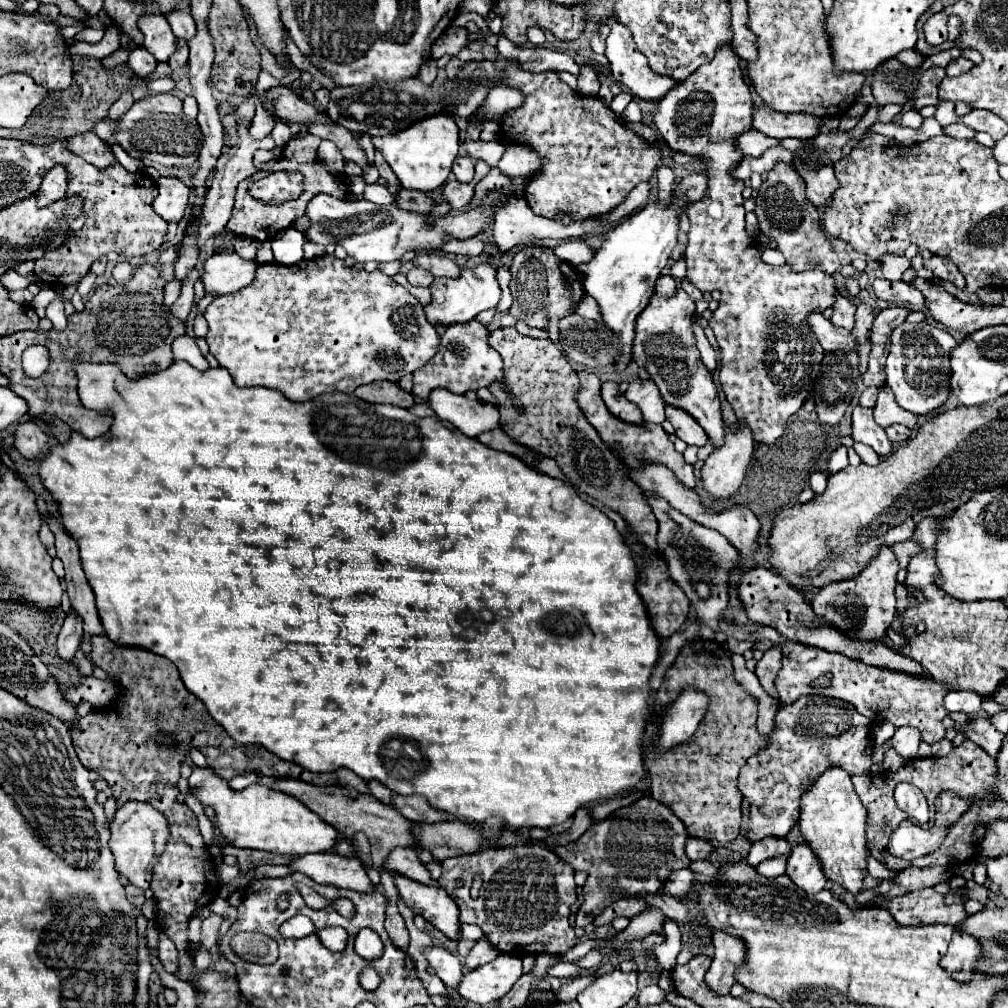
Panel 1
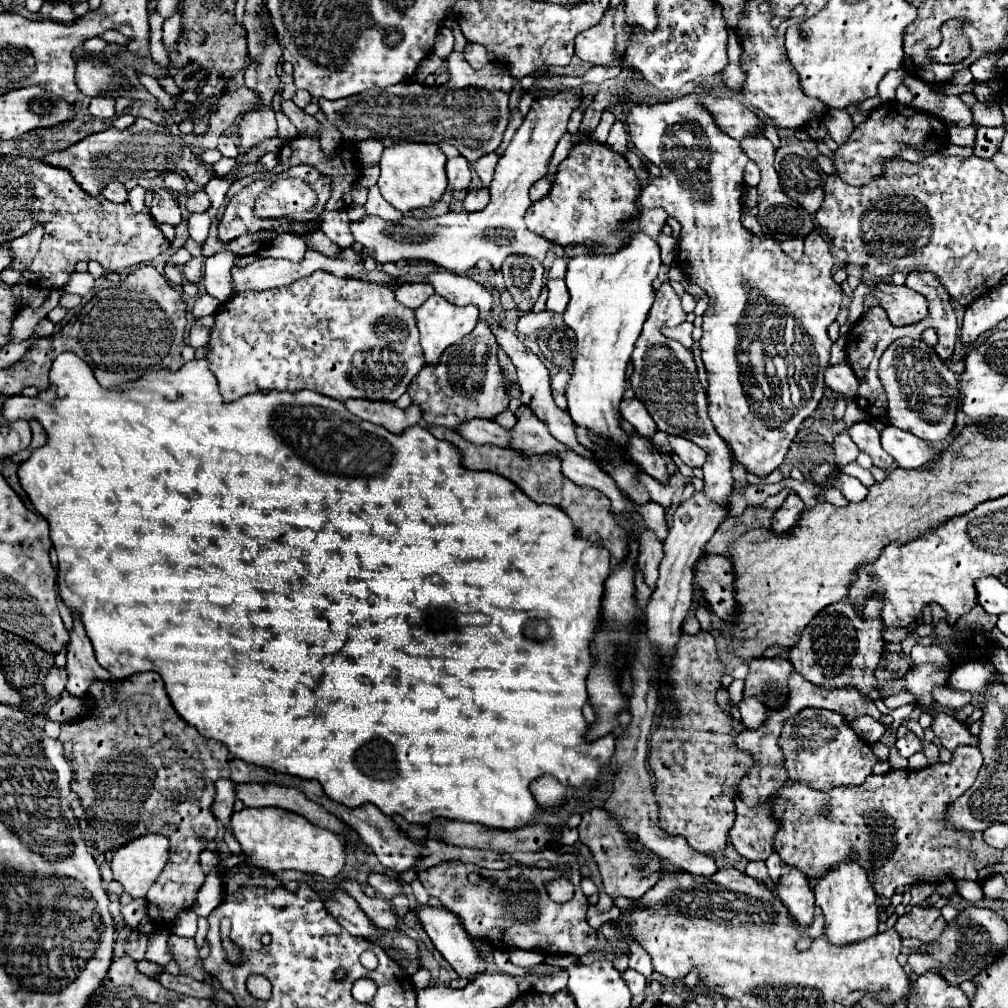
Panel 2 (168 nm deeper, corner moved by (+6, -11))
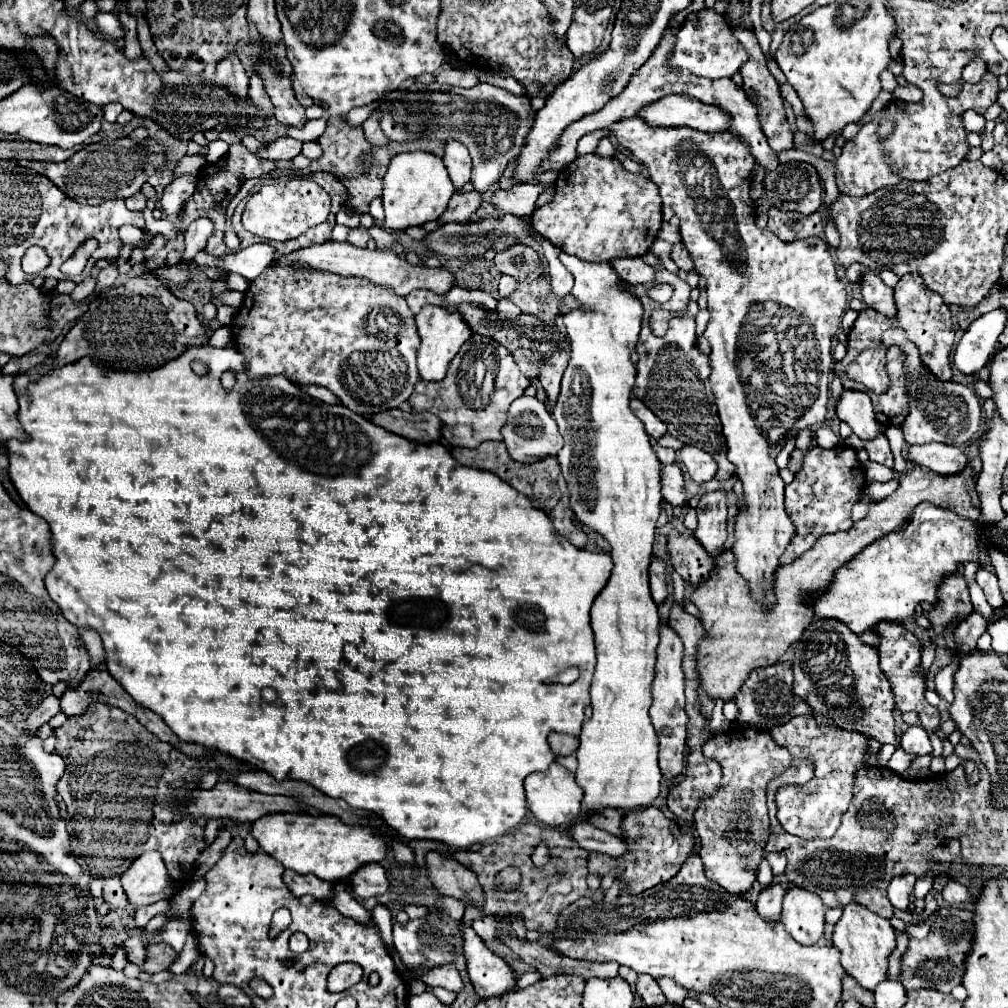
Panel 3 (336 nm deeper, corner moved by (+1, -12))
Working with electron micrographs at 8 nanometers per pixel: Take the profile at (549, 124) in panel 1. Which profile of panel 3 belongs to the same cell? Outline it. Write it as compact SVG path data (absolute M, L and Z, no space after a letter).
M596 153L578 155L556 179L554 199L536 209L532 215L532 227L552 245L564 253L576 255L584 261L610 261L616 257L642 257L650 251L650 245L658 237L662 225L662 201L658 187L642 173L628 173L618 159L606 159Z

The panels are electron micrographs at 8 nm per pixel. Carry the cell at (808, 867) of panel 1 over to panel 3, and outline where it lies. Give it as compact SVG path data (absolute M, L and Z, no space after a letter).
M792 887L784 895L780 921L800 945L816 945L824 933L824 913L824 903L816 893Z

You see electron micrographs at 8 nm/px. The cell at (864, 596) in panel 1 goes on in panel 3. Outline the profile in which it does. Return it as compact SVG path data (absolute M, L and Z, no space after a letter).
M818 619L810 623L794 651L792 661L794 693L832 721L832 727L844 731L864 733L880 743L898 743L894 737L894 697L888 679L880 671L878 651L864 645L856 633L832 619Z

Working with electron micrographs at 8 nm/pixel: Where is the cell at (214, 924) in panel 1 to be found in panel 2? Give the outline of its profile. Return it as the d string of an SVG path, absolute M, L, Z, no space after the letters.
M171 936L169 946L173 952L173 958L179 962L181 970L189 970L199 962L199 950L195 946L195 938L181 938L181 936Z

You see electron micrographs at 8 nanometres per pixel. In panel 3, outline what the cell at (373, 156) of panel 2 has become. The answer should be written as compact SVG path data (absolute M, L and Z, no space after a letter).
M370 115L364 123L362 123L362 129L364 129L364 135L366 135L366 139L372 143L376 143L376 145L382 145L384 143L384 139L386 139L386 135L382 133L382 129L380 129L380 119L378 117L374 117L374 115Z

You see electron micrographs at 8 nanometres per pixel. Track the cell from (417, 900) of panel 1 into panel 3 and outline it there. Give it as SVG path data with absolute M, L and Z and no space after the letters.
M464 927L464 955L468 963L470 981L480 999L504 995L516 989L516 977L512 967L494 955L472 927Z

